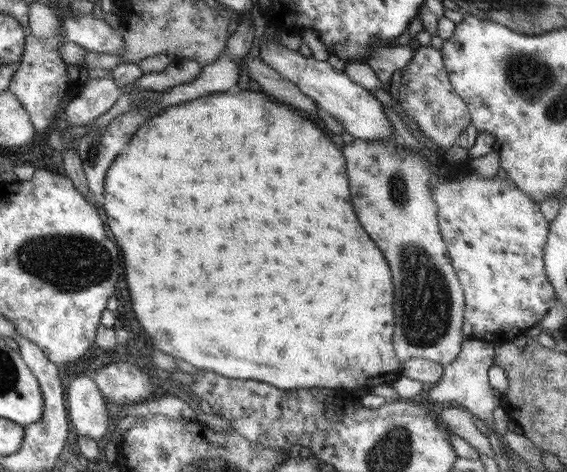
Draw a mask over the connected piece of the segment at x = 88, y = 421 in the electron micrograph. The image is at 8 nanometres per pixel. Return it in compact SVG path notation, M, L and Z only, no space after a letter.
M92 376L72 380L66 390L68 416L77 434L100 442L108 434L110 416L102 398L102 391L92 382Z

